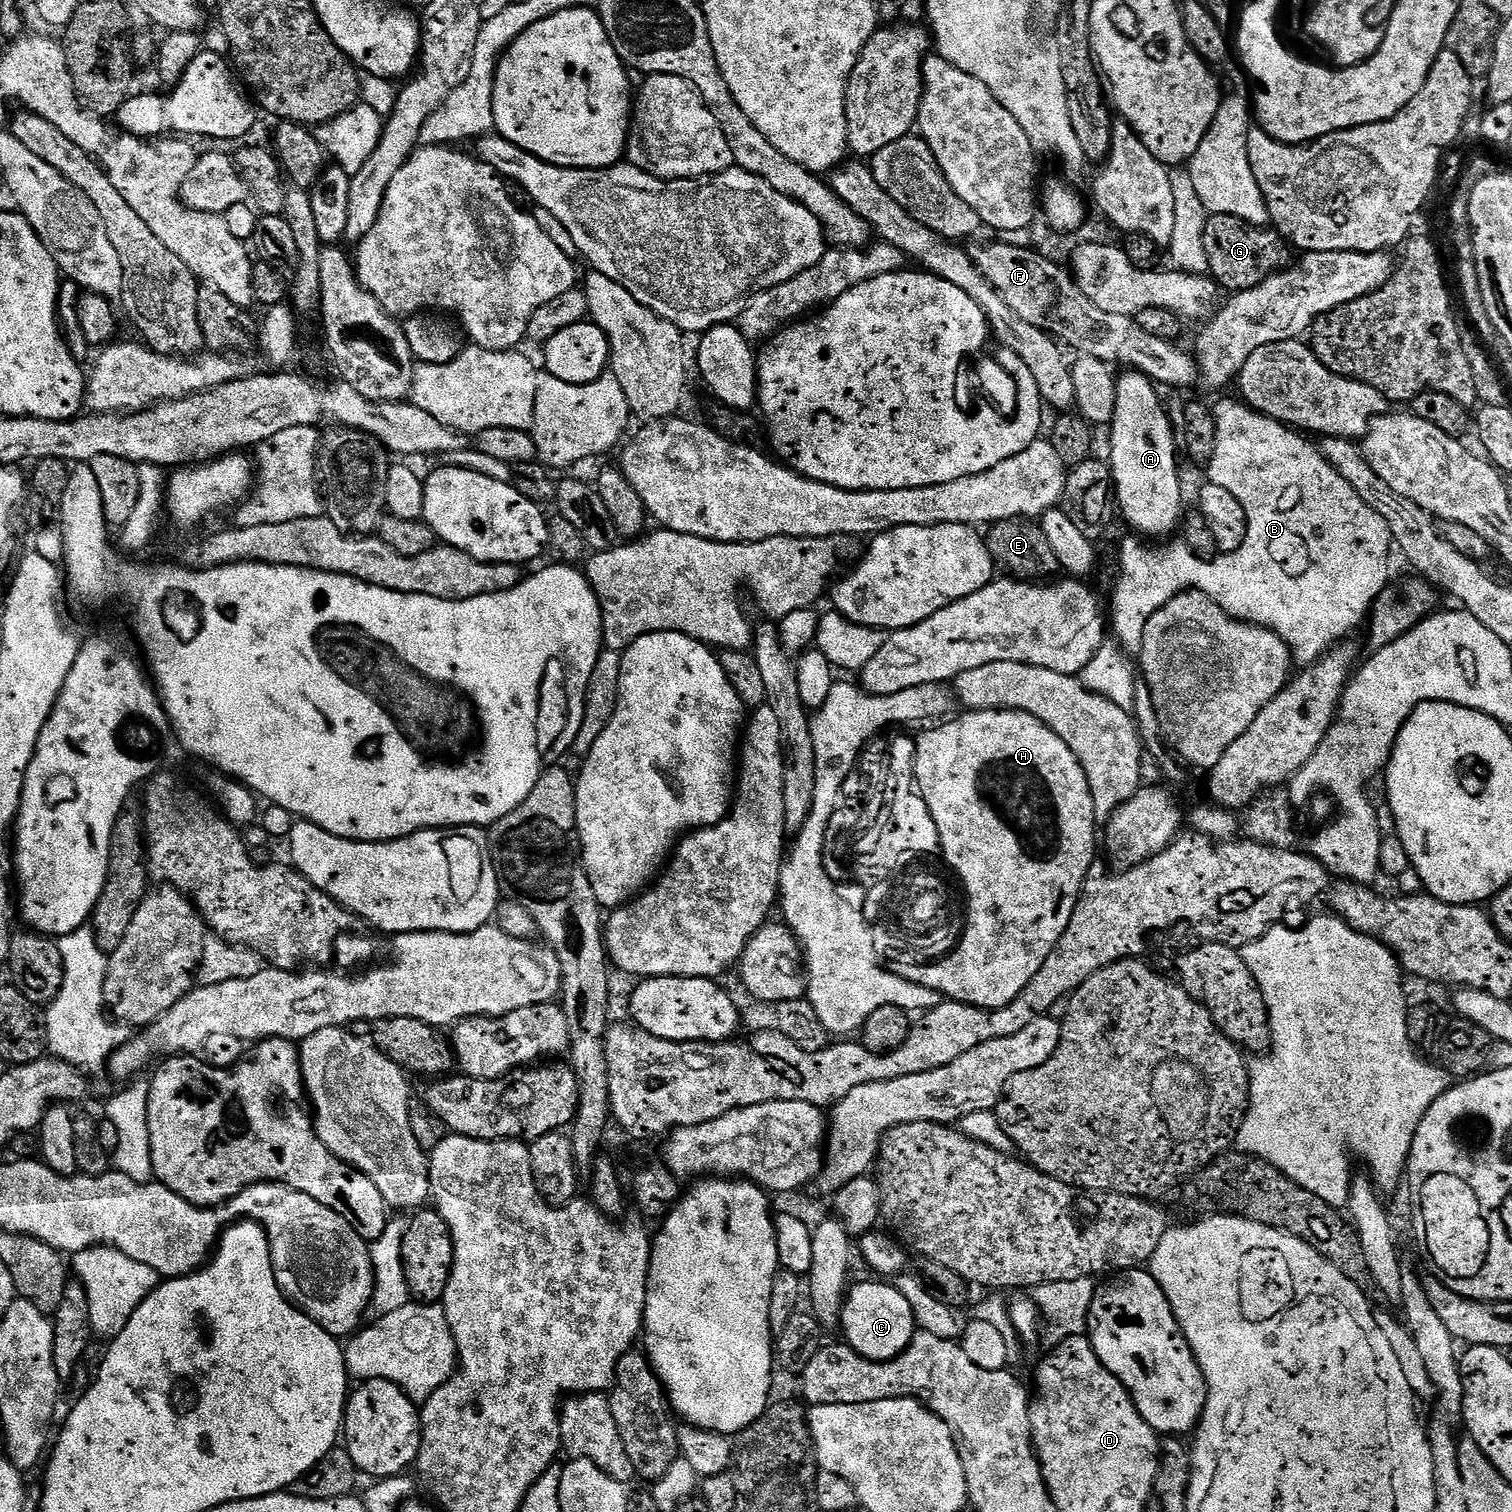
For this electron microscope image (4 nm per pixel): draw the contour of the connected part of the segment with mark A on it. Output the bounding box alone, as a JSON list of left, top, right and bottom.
[1110,370,1185,537]

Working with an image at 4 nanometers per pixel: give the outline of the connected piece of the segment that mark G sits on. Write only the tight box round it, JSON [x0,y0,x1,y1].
[1202,213,1294,294]

